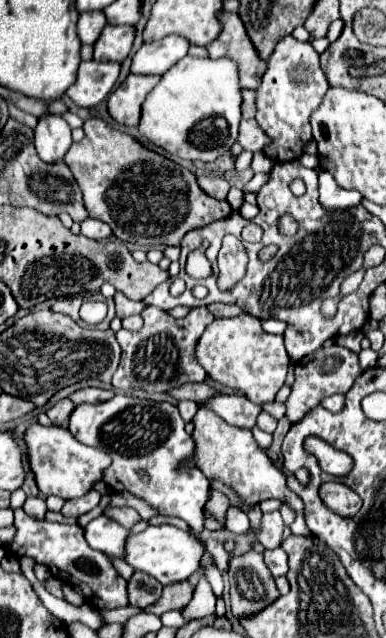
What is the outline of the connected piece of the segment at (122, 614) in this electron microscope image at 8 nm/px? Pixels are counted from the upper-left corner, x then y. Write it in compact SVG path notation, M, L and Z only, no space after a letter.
M124 606L124 608L116 608L116 610L102 610L102 616L106 618L106 622L128 622L132 616L136 616L140 610L134 606Z

